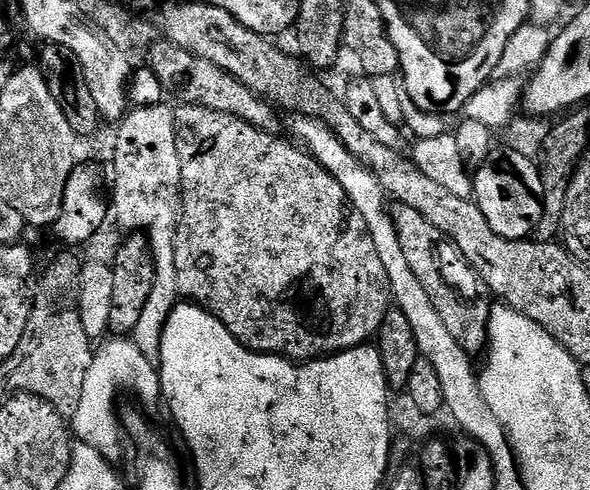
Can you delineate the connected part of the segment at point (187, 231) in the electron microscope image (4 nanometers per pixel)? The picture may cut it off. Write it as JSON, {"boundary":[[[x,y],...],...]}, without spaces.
{"boundary":[[[201,106],[175,107],[177,152],[181,161],[181,186],[178,201],[178,225],[176,247],[174,248],[174,269],[177,272],[177,292],[181,299],[194,302],[204,310],[209,310],[233,336],[250,350],[262,354],[278,354],[289,360],[315,360],[353,350],[375,339],[380,333],[380,325],[390,309],[390,291],[386,268],[378,260],[374,240],[362,220],[362,216],[352,206],[352,201],[342,192],[342,184],[334,180],[330,172],[322,169],[311,154],[291,141],[283,142],[275,138],[275,133],[259,130],[238,116],[226,112],[214,112]]]}

